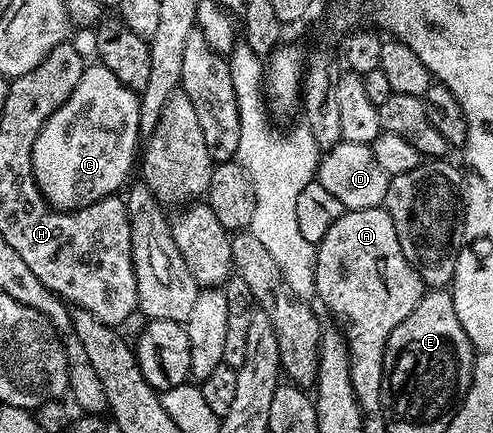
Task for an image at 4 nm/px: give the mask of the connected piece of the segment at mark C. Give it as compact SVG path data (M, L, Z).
M100 64L86 65L79 84L75 84L75 92L71 92L69 99L51 115L47 124L43 124L31 152L31 164L37 186L54 210L68 212L90 206L100 198L116 195L130 181L129 173L132 170L134 173L135 163L139 158L139 143L143 138L139 128L140 107L138 91L120 83L112 74L111 68Z

